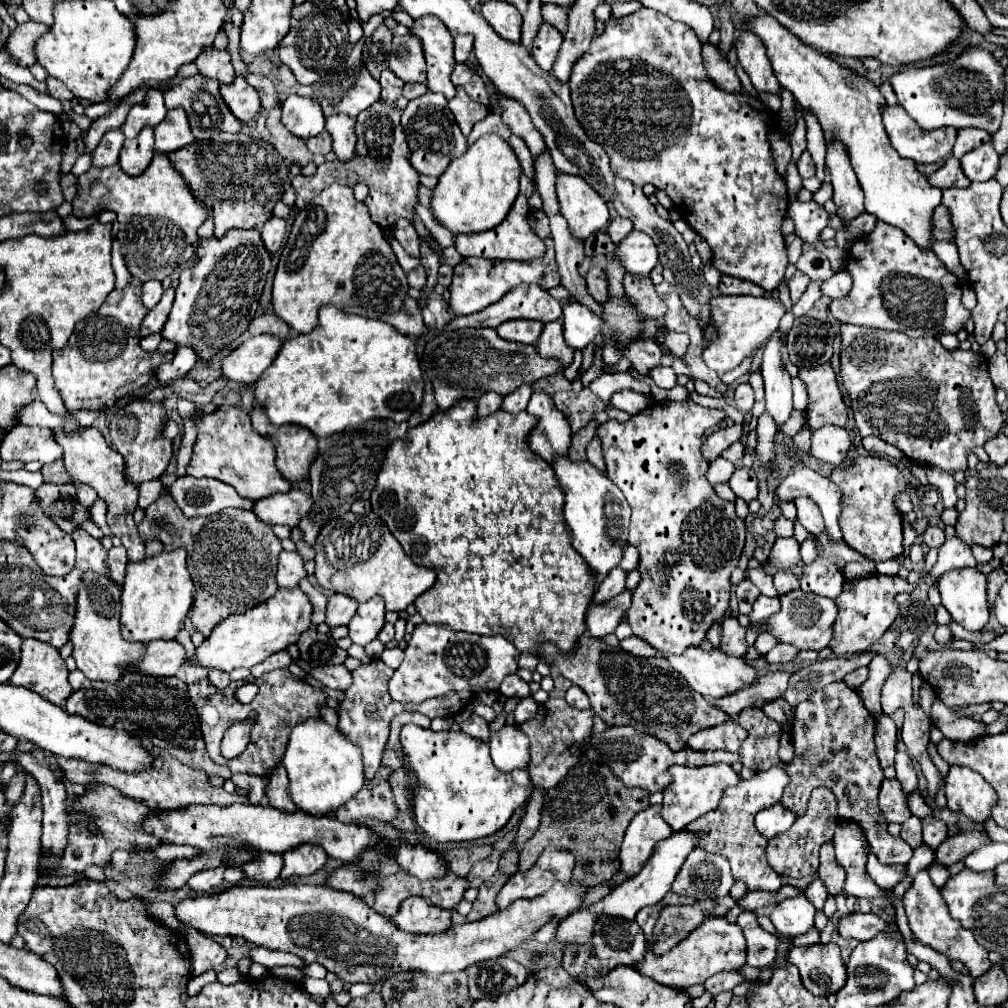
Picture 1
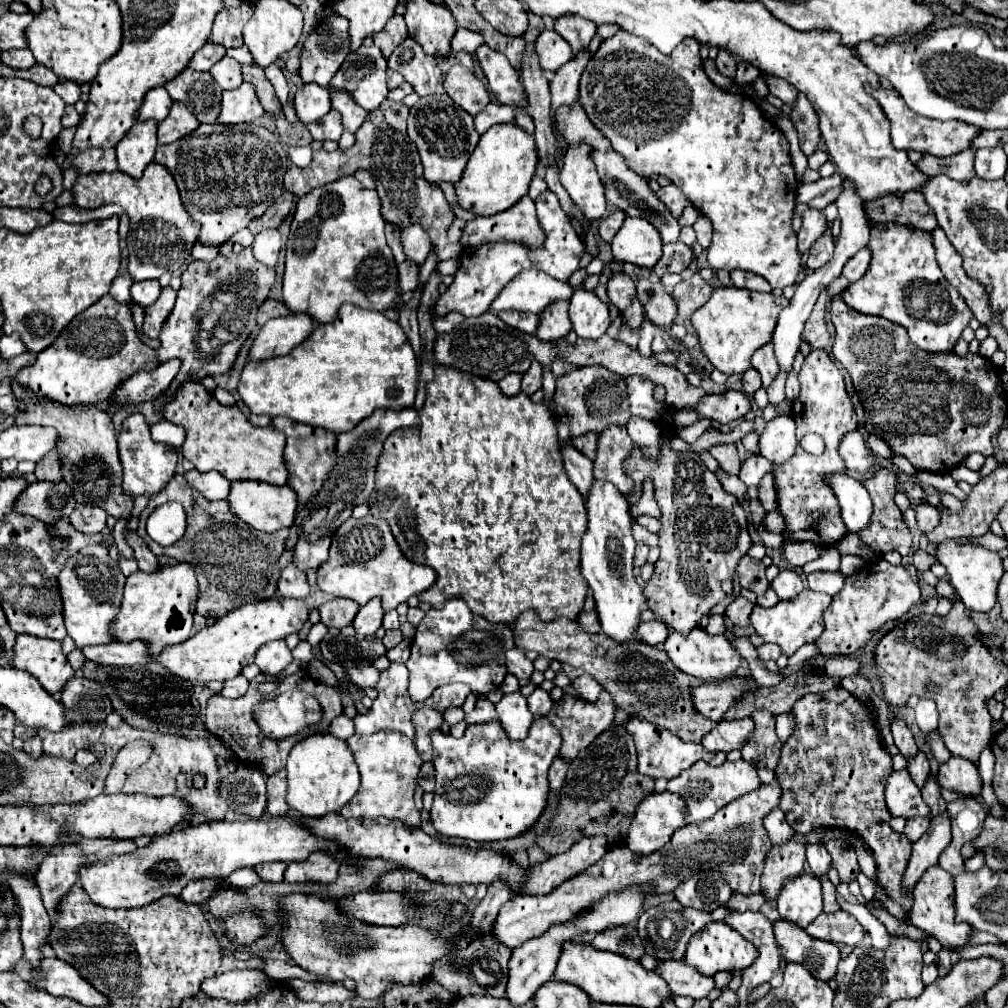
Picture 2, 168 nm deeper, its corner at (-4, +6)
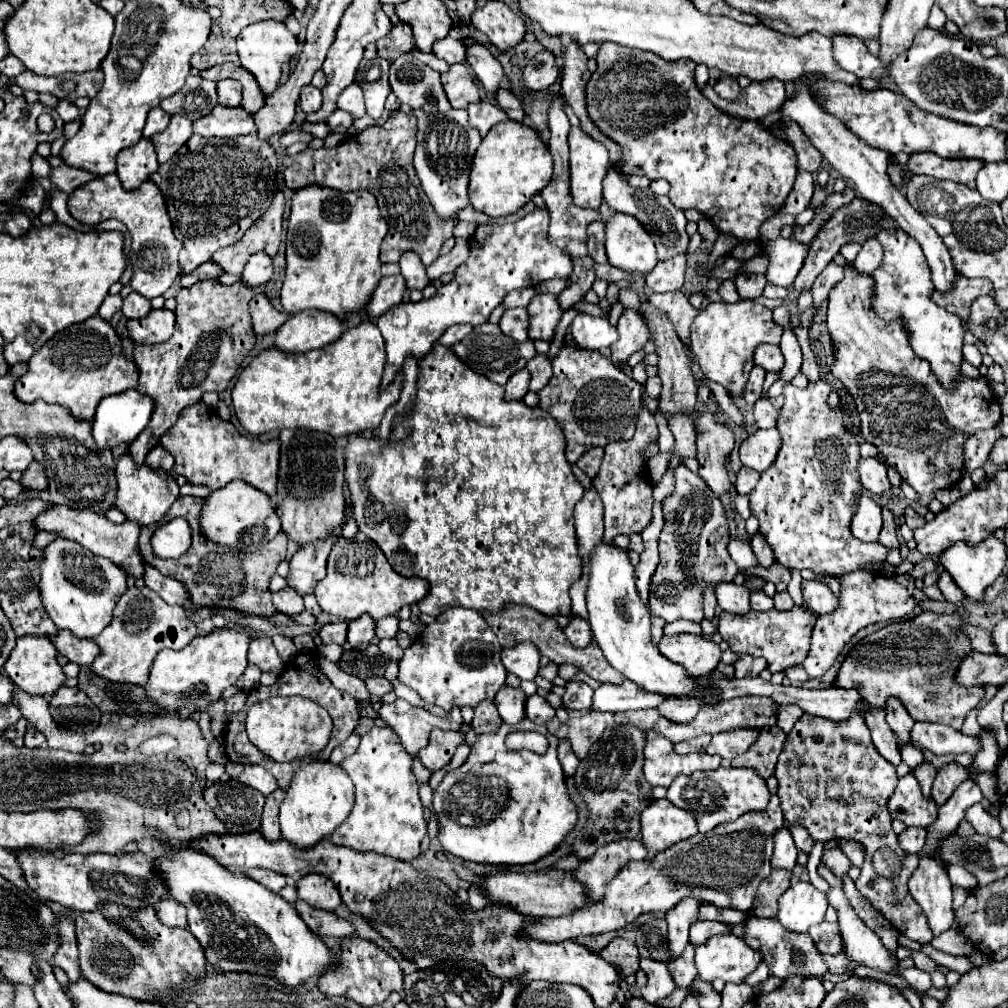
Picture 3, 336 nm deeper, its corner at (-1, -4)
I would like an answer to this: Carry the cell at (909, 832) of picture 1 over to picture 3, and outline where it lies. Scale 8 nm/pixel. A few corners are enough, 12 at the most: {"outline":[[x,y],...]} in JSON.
{"outline":[[905,828],[899,846],[919,854],[925,846],[927,828]]}

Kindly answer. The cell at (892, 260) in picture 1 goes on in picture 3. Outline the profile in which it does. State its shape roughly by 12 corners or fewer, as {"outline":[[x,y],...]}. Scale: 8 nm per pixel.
{"outline":[[877,232],[873,308],[901,316],[943,388],[961,378],[961,318],[931,302],[921,246]]}

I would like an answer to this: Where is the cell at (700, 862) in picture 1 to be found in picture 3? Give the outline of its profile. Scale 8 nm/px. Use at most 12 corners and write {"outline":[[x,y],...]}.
{"outline":[[697,900],[667,912],[669,958],[679,958],[697,920]]}

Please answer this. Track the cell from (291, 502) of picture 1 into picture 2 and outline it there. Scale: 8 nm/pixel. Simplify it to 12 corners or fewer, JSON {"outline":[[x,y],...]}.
{"outline":[[232,482],[232,510],[248,526],[292,526],[290,486]]}

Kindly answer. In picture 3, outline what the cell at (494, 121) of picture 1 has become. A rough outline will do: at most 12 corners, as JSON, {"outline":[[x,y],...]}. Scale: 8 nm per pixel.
{"outline":[[489,100],[469,104],[469,124],[485,136],[491,126],[507,120]]}

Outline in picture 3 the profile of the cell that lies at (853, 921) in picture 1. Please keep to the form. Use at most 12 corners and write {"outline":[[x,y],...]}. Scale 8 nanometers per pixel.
{"outline":[[821,922],[809,934],[821,954],[841,954],[837,926]]}

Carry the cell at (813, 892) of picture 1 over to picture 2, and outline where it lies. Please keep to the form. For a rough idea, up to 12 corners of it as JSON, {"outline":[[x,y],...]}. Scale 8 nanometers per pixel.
{"outline":[[808,846],[806,858],[816,878],[828,874],[830,854],[824,846]]}

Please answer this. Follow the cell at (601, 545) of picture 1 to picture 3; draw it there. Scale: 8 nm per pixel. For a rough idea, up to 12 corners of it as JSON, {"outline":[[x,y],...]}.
{"outline":[[625,550],[593,552],[587,608],[607,662],[647,692],[719,704],[651,642]]}

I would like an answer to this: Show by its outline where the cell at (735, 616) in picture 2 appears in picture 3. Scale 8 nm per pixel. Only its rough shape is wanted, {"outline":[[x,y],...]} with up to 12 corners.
{"outline":[[717,584],[717,602],[727,612],[749,612],[749,590]]}

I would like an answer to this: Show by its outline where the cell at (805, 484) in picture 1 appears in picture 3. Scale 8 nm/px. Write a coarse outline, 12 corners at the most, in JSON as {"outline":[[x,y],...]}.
{"outline":[[863,494],[851,522],[853,536],[877,542],[881,506]]}

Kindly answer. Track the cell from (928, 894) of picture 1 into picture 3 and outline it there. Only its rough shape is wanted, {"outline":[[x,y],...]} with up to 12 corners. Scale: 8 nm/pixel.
{"outline":[[919,856],[909,892],[933,936],[953,924],[947,868]]}

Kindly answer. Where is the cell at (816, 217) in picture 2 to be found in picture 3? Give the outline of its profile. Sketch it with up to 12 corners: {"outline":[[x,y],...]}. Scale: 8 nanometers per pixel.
{"outline":[[779,238],[763,248],[767,282],[789,288],[805,262],[805,244]]}

